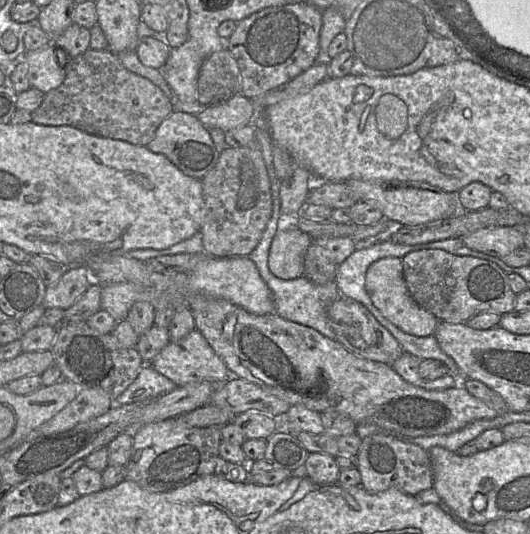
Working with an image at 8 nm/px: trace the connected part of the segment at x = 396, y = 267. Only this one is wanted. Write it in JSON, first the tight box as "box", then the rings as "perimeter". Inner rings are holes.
{"box":[365,257,439,337],"perimeter":[[[386,257],[371,264],[365,277],[365,289],[380,313],[403,332],[418,337],[434,335],[439,320],[410,296],[404,280],[401,258]]]}

